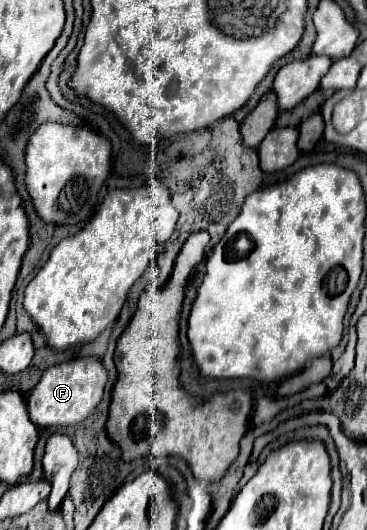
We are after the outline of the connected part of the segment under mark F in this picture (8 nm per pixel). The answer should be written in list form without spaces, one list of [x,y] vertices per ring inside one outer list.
[[[75,358],[47,368],[37,386],[27,396],[27,408],[37,426],[73,426],[83,422],[101,402],[107,384],[107,370],[99,358]]]

